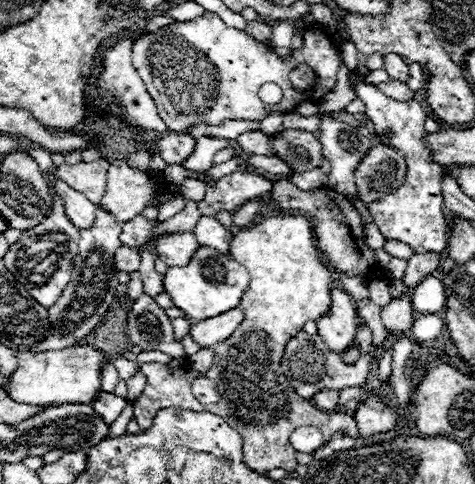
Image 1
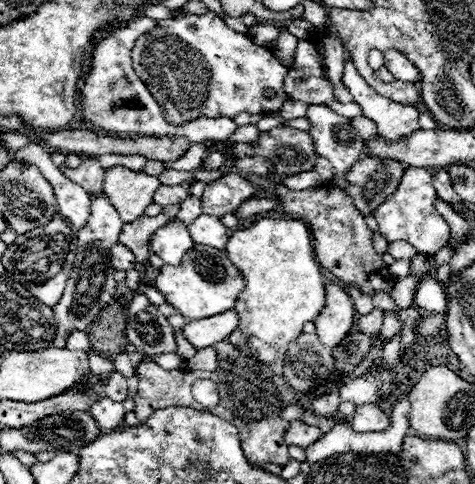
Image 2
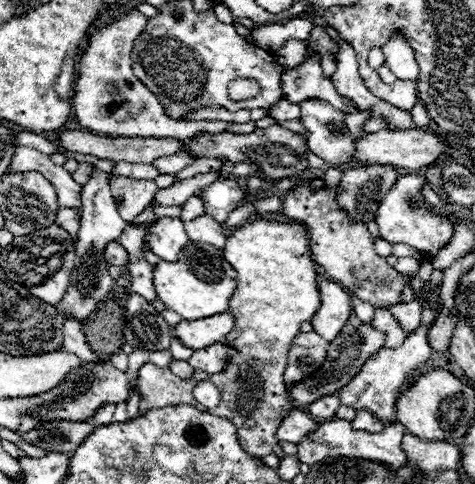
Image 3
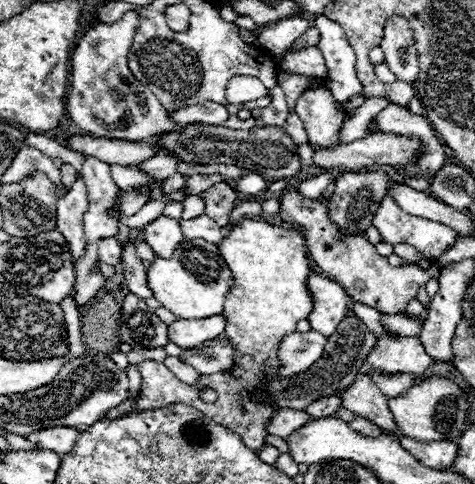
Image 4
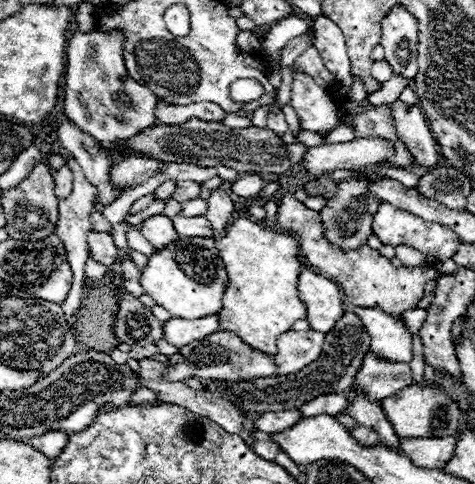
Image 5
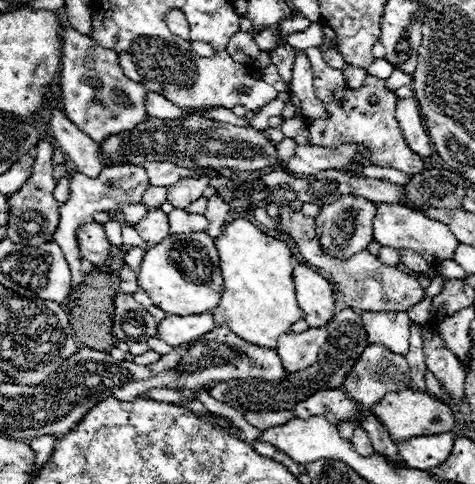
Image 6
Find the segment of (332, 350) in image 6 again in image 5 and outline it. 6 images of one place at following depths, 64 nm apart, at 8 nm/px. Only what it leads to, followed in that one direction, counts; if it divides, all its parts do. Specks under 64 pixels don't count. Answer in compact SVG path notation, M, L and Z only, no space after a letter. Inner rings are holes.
M345 312L342 318L334 324L334 330L326 334L326 342L322 348L320 358L306 366L300 372L288 376L274 376L274 378L254 378L246 382L236 382L228 388L230 400L246 412L278 412L278 410L298 410L302 404L310 402L316 396L344 392L352 386L354 376L362 364L362 356L370 350L370 336L364 330L362 321L352 312Z

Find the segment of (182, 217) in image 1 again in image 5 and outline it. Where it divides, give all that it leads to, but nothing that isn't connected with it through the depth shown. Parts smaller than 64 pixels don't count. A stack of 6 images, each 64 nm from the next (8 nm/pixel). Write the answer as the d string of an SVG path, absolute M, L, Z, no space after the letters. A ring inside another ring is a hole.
M196 198L196 200L186 202L186 204L182 206L182 212L184 212L186 216L202 216L202 214L206 214L206 208L208 208L208 204L206 204L202 198Z

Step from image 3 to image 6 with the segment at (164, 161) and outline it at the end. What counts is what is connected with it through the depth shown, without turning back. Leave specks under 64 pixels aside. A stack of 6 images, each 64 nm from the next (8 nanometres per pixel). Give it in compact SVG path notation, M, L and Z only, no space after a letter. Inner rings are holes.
M124 164L124 166L108 166L102 170L98 178L86 178L82 172L74 172L72 176L72 188L70 198L66 204L60 206L60 224L54 234L54 240L58 242L70 270L72 270L72 286L76 288L82 282L82 270L80 270L80 252L76 242L76 228L80 224L92 222L94 212L120 212L130 204L138 204L142 200L144 190L148 188L148 178L145 168Z

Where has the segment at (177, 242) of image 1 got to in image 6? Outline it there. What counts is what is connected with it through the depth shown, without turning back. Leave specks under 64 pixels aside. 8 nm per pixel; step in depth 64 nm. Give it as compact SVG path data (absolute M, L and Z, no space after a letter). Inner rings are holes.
M152 208L146 212L146 216L134 226L136 232L140 234L142 240L146 240L148 244L158 244L164 238L170 236L168 230L168 216L166 212L162 212L160 208Z

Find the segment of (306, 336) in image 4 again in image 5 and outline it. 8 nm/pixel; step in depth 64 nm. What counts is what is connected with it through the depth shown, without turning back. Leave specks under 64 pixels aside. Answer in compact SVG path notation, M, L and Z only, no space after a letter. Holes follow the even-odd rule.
M290 330L282 334L278 338L278 352L276 352L278 374L286 376L314 362L318 358L318 344L324 344L324 336L326 334L316 330L306 330L306 332Z

